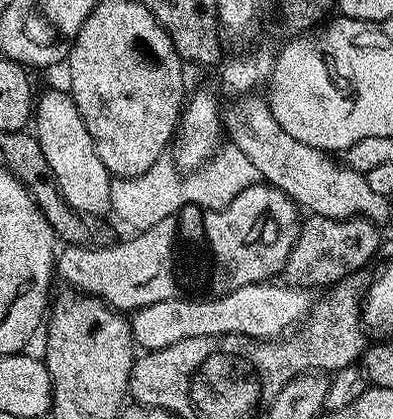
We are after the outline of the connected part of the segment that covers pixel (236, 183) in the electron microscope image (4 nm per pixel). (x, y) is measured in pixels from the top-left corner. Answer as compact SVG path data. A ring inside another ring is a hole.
M224 144L216 153L200 167L185 176L178 169L175 161L161 160L153 164L142 176L121 178L112 183L112 210L124 222L136 226L137 231L148 229L149 226L158 224L158 220L173 217L187 202L196 206L204 206L208 210L220 210L238 192L247 186L255 186L258 175L254 164L241 150L231 144Z

